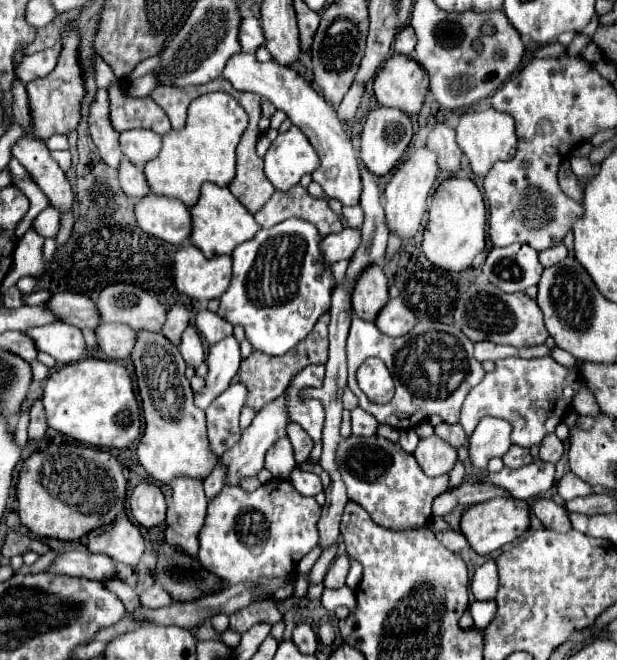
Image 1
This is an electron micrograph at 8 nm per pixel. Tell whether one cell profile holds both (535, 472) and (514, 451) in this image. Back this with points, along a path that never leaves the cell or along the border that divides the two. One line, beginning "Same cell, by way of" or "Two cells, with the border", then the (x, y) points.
Two cells, with the border (504, 467), (510, 469), (522, 468), (523, 466), (526, 466), (527, 464), (533, 462), (534, 459)

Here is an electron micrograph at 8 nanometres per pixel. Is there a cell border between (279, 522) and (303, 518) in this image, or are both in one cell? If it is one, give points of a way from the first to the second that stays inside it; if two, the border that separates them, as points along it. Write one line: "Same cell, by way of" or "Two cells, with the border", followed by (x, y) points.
Same cell, by way of (291, 520)

